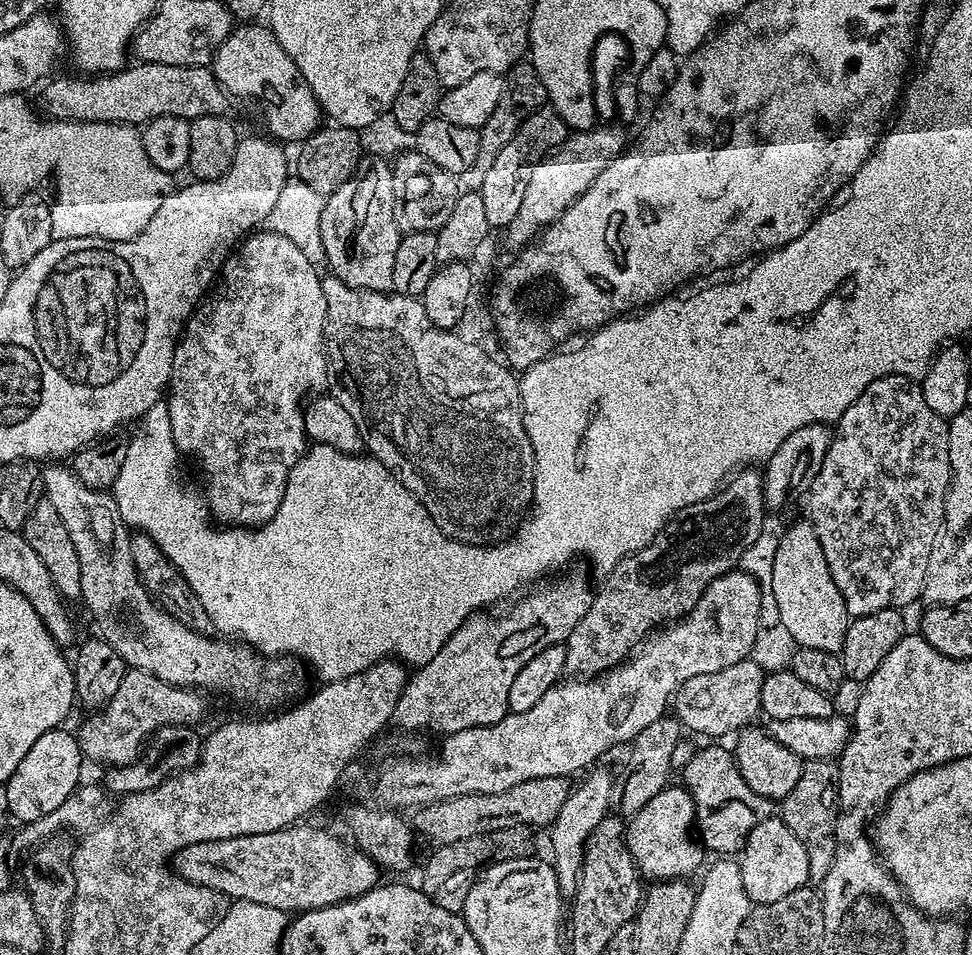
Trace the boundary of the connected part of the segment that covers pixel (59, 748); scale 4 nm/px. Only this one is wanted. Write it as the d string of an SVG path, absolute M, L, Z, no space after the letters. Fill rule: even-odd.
M59 727L42 734L42 738L38 738L38 742L30 746L26 758L18 762L18 770L14 770L14 774L10 774L10 778L3 785L8 803L6 812L13 821L21 820L25 826L31 826L54 814L54 810L58 810L58 806L62 806L62 802L66 802L66 798L70 798L81 783L80 741L73 733L71 736L64 731L63 727Z

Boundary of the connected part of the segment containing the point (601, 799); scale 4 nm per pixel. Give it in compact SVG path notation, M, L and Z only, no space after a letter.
M596 766L583 777L580 785L569 791L566 802L562 802L562 810L552 819L550 831L552 831L552 856L550 863L556 871L558 878L558 890L565 898L571 898L576 894L576 887L582 874L582 862L584 861L584 843L590 838L592 831L609 815L608 804L613 803L612 787L614 776L606 769Z

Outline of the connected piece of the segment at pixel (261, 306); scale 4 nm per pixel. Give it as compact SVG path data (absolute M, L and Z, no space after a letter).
M256 230L244 237L232 255L224 262L214 287L200 301L192 316L184 326L176 341L172 377L168 380L166 403L170 430L174 434L176 448L181 457L196 460L200 472L204 475L203 491L206 493L206 503L213 521L233 528L253 529L260 527L282 506L282 498L286 494L286 482L290 478L290 470L304 457L310 441L304 432L304 408L302 405L313 394L319 393L320 388L329 383L328 353L324 323L326 322L326 294L322 294L322 276L316 273L317 265L290 238L282 238L282 234L267 230Z

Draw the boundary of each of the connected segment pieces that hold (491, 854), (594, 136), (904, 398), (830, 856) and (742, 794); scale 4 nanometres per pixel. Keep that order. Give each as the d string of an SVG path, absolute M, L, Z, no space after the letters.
M519 824L494 830L490 834L478 834L478 838L462 838L462 842L439 845L433 851L436 853L425 862L424 873L420 876L418 887L426 894L426 898L430 898L430 902L442 906L442 910L463 913L466 894L470 894L477 876L490 864L533 855L532 836L533 829L525 824Z
M600 127L573 131L559 148L549 152L538 166L534 166L522 206L506 229L510 243L523 246L543 232L588 189L590 182L594 182L610 162L614 162L616 156L625 151L624 136L618 129Z
M887 376L878 378L862 390L860 397L835 421L830 450L826 450L826 458L822 458L822 470L814 478L814 482L806 489L808 496L807 519L818 534L818 542L822 542L822 554L826 554L826 566L830 566L830 574L834 578L834 586L842 590L842 598L846 602L849 617L865 616L874 611L887 608L906 609L907 604L921 599L926 578L926 566L930 566L930 554L936 541L944 531L944 504L948 500L948 490L952 483L952 467L950 466L950 446L948 445L948 420L934 414L930 406L926 406L926 398L922 394L920 384L908 376Z
M835 759L806 760L804 769L794 785L794 790L779 801L778 815L780 819L794 830L798 842L806 846L806 858L810 862L808 879L822 882L826 874L830 874L830 866L834 866L834 850L836 849L836 813L840 803L840 769Z
M712 742L709 748L696 752L684 768L683 787L688 789L696 811L696 828L698 839L709 853L739 854L744 849L750 833L756 829L758 822L773 815L774 804L763 796L750 790L746 778L736 765L736 757L731 751L723 748L723 743Z

